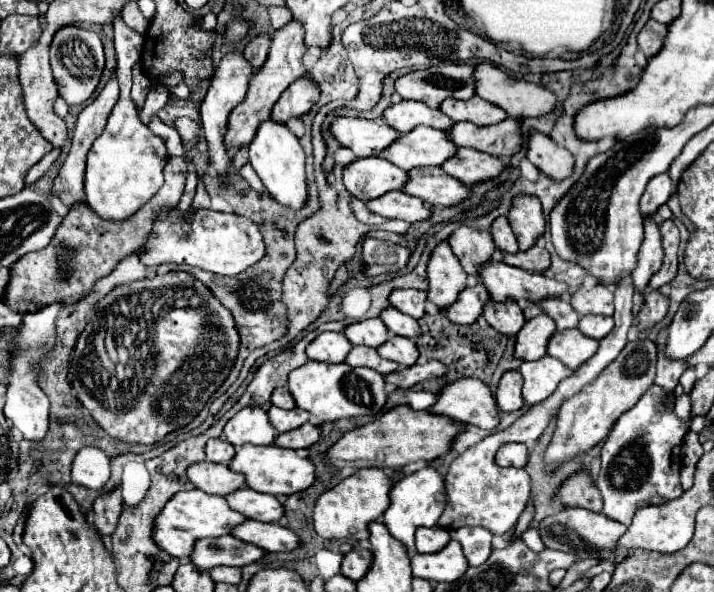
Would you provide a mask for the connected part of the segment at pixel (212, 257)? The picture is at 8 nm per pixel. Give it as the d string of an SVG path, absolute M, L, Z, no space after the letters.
M172 210L160 214L158 224L150 234L148 242L142 246L142 250L142 264L146 266L174 262L198 266L220 276L238 276L246 268L262 260L262 254L266 254L266 244L258 226L244 216L198 210L196 214L192 214L188 224L186 218L178 218L176 210Z

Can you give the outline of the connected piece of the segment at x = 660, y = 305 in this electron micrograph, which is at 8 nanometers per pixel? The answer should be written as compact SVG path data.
M650 290L646 294L646 304L640 310L640 316L636 318L636 328L638 330L646 330L646 328L654 328L668 312L668 296L662 294L660 290Z

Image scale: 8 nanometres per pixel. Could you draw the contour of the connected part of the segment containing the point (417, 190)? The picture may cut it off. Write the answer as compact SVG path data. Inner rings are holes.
M438 166L410 170L406 194L418 196L432 206L458 206L470 196L470 188L460 184L454 176L446 174Z

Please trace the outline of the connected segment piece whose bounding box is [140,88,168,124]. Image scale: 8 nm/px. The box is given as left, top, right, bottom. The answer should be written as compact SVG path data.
M152 88L150 94L148 94L148 104L142 108L142 114L140 114L140 120L144 124L150 124L152 116L166 104L168 100L168 92L164 88Z

